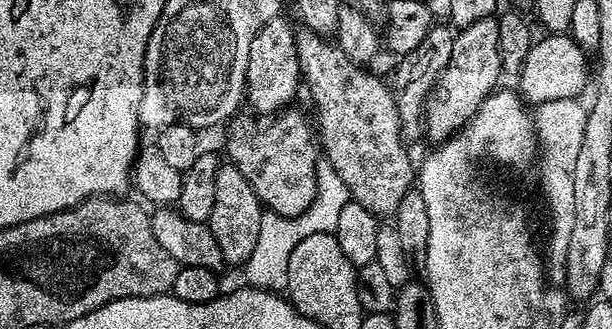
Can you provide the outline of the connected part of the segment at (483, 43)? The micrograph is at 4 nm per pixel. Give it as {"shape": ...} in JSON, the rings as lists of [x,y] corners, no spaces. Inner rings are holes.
{"shape":[[[492,16],[462,27],[456,33],[453,56],[449,56],[449,64],[445,72],[441,72],[423,108],[423,133],[426,141],[431,141],[431,144],[446,142],[448,138],[455,137],[474,116],[477,108],[481,108],[483,101],[500,85],[503,65],[501,52],[497,48],[498,23],[498,17]]]}

